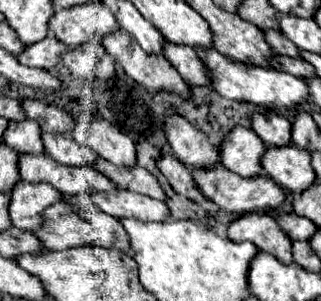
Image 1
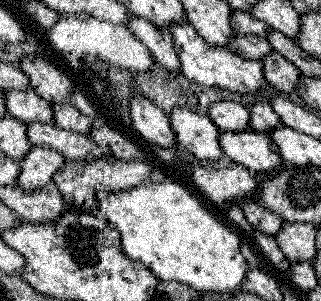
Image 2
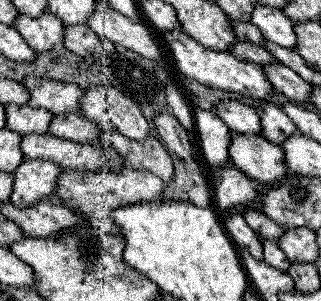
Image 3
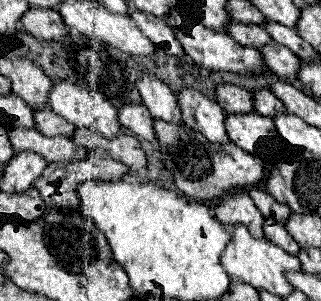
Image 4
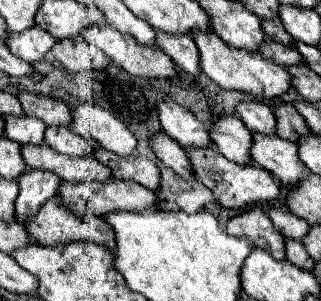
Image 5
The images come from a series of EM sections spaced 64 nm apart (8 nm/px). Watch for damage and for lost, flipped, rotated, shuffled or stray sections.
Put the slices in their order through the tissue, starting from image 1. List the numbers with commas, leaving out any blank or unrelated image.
1, 5, 3, 2, 4

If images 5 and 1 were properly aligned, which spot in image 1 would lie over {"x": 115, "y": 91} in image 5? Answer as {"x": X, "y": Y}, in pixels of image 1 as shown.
{"x": 114, "y": 94}

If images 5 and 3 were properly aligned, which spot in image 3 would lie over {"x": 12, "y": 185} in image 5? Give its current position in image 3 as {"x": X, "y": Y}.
{"x": 12, "y": 182}

